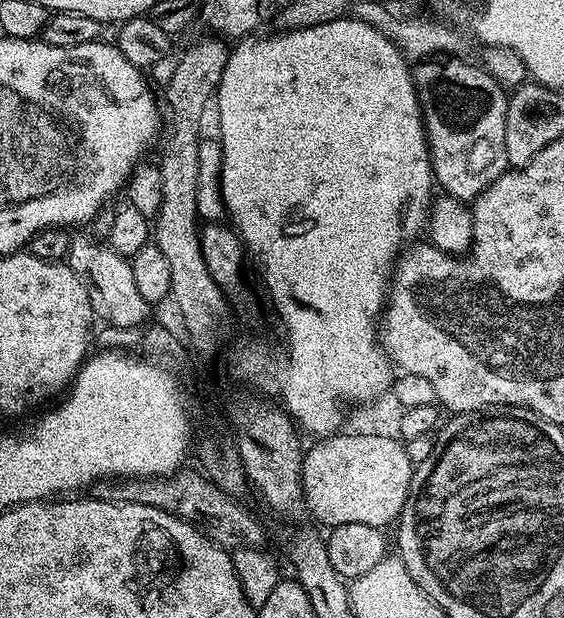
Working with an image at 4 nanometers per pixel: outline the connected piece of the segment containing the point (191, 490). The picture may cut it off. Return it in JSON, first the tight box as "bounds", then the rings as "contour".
{"bounds":[88,470,266,550],"contour":[[[179,470],[170,476],[153,478],[126,478],[119,482],[114,478],[103,478],[91,484],[88,492],[95,500],[116,500],[131,504],[156,506],[165,512],[171,512],[182,520],[189,520],[202,530],[218,545],[227,550],[239,548],[261,549],[266,540],[266,528],[245,508],[237,504],[235,497],[223,488],[219,488],[209,475],[201,476],[198,472]]]}

